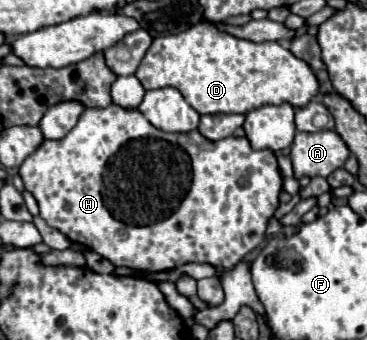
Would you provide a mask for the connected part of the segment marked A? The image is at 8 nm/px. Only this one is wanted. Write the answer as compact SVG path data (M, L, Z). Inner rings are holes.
M320 130L320 132L296 132L290 160L294 178L326 178L334 170L342 168L346 158L350 156L346 144L334 130Z

